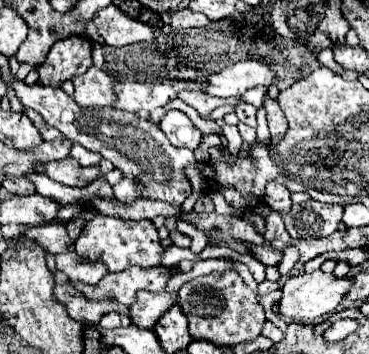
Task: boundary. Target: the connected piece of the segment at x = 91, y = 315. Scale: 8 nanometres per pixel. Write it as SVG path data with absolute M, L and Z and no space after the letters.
M68 283L58 287L58 303L62 303L68 315L82 325L96 325L104 311L108 313L112 309L120 309L116 301L88 301L72 285L68 287Z

